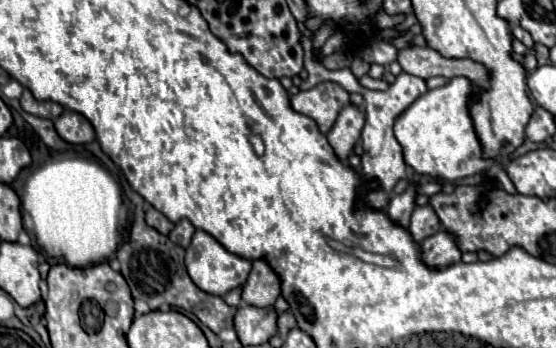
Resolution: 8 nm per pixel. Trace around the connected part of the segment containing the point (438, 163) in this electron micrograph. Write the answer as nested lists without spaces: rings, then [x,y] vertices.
[[[452,77],[446,85],[418,97],[394,125],[394,135],[404,149],[404,159],[420,175],[458,181],[494,167],[494,159],[482,157],[482,145],[470,117],[470,101],[480,87],[468,77]]]

